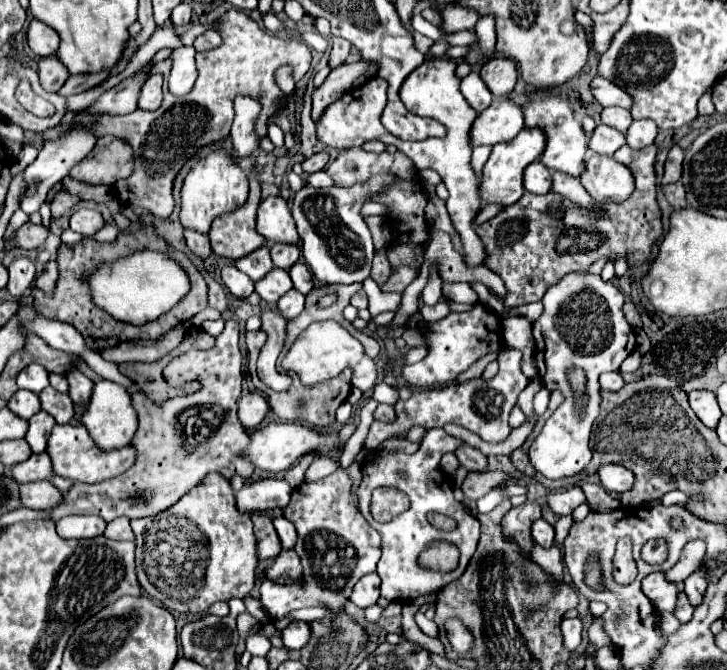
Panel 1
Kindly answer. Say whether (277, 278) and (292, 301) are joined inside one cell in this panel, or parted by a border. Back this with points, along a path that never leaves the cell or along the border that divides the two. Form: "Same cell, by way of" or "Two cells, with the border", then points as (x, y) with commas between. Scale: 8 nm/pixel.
Two cells, with the border (275, 306), (278, 302), (278, 299), (280, 299), (282, 295), (285, 295), (286, 293), (288, 293), (288, 291), (290, 291), (290, 289), (293, 288)

